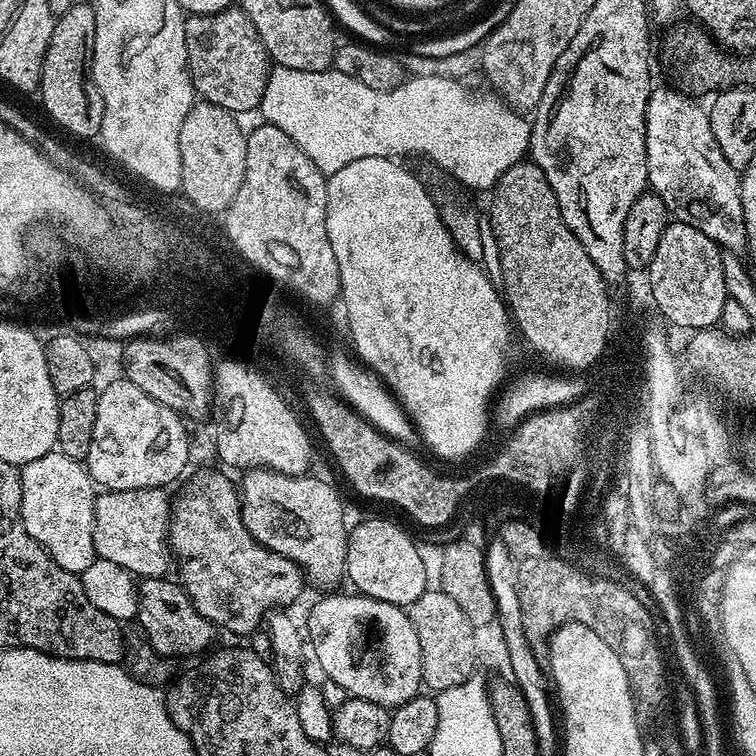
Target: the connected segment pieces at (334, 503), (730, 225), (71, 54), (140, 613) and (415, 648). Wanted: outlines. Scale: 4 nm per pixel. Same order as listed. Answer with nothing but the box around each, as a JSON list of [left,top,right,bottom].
[[239,468,349,590],[646,86,747,251],[38,2,102,137],[136,576,218,658],[306,594,422,710]]

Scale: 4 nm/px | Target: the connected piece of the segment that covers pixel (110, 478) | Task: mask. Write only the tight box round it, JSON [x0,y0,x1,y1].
[86,379,188,492]

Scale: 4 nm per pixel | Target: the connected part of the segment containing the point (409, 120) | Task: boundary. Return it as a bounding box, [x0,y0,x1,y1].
[258,66,532,193]

